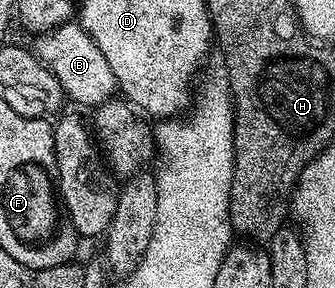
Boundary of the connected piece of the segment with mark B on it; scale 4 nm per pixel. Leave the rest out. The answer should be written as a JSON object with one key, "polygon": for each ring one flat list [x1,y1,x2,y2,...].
{"polygon":[[77,21,65,22,63,26,39,33,35,38,38,39,32,44,33,52,54,73,56,80,60,80,62,90,71,103,97,108,115,97,119,84,112,68,108,66,108,60,104,60,104,52,96,48,92,36,88,36]]}

